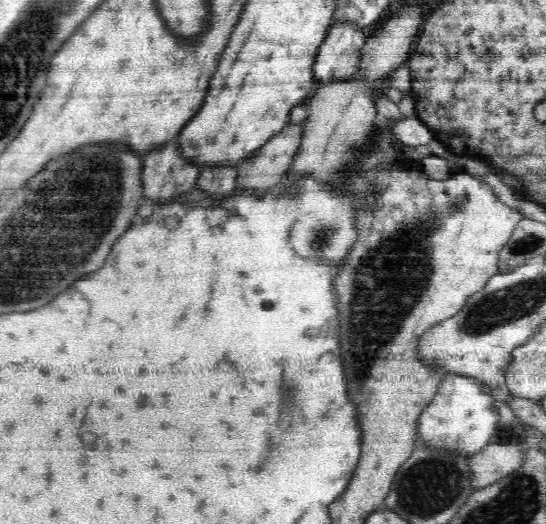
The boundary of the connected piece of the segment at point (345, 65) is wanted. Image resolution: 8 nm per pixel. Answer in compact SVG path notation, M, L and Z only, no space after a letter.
M335 21L335 25L330 25L312 67L314 85L353 81L359 71L365 41L366 36L358 27L346 25L346 21Z

